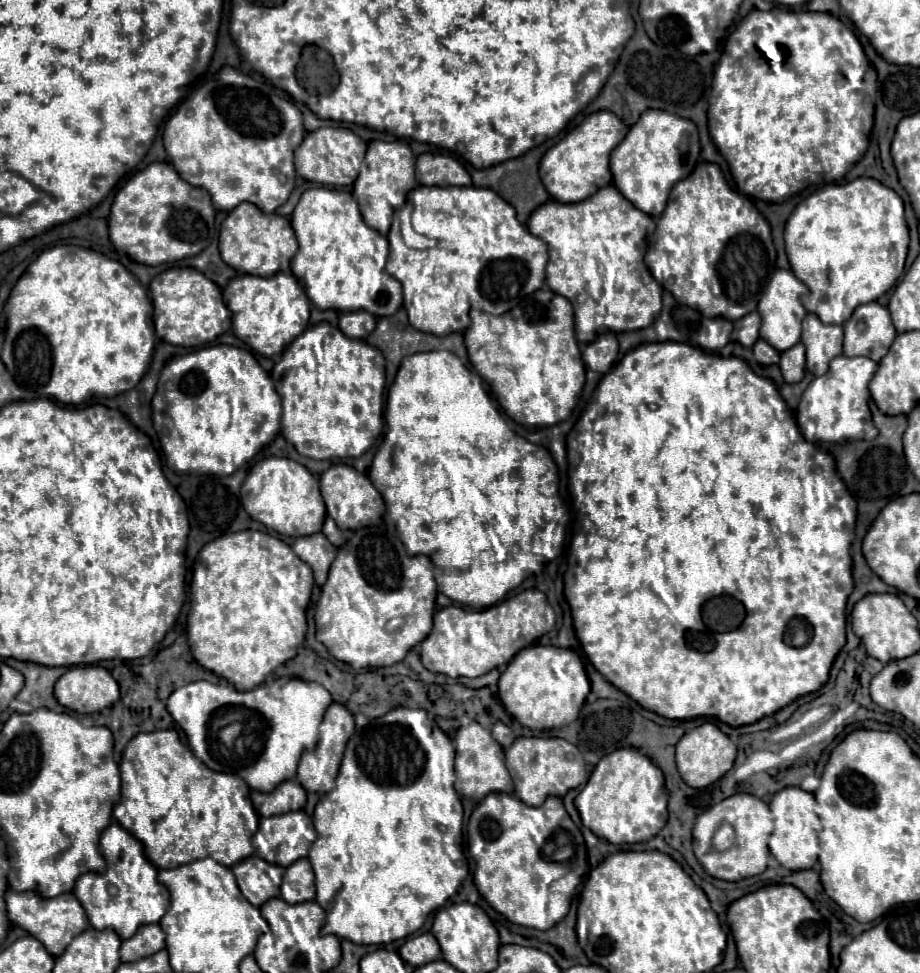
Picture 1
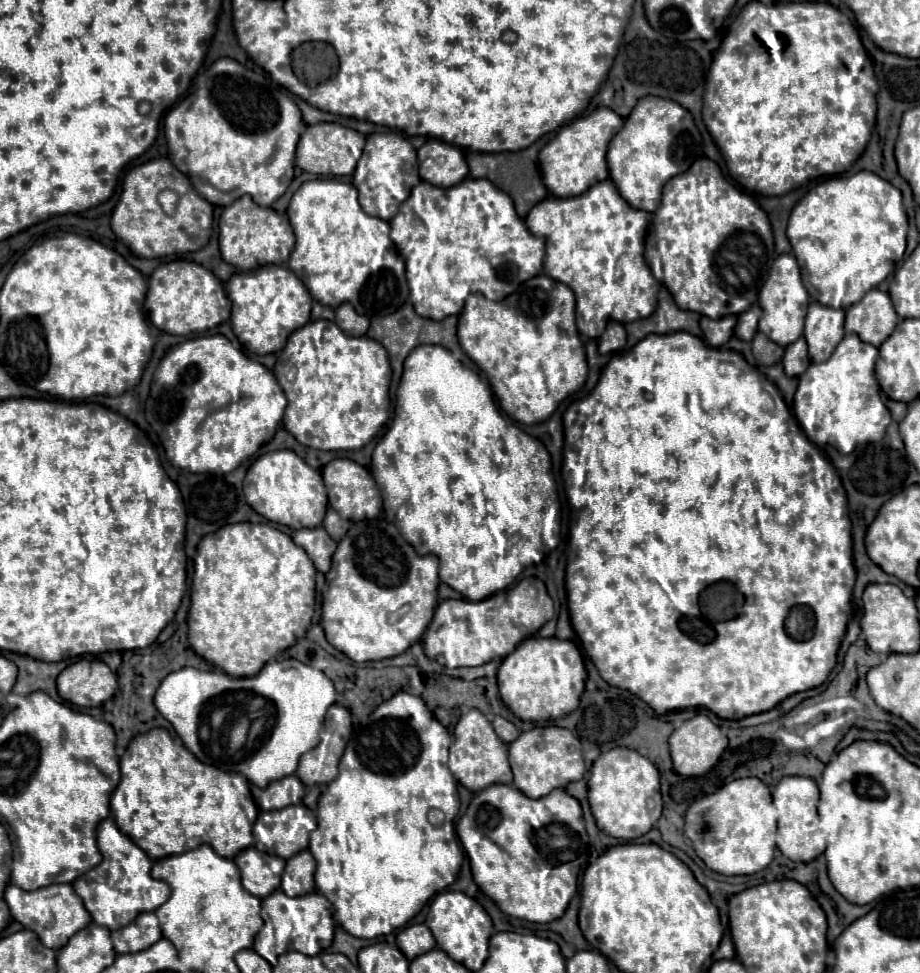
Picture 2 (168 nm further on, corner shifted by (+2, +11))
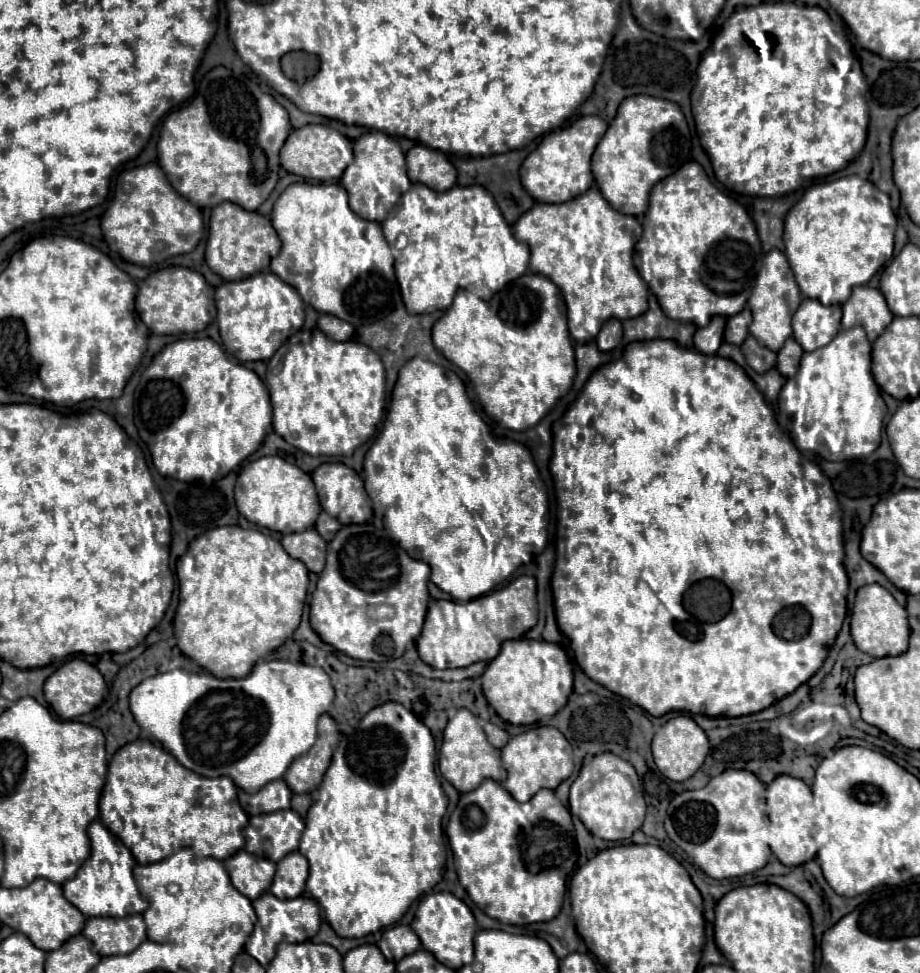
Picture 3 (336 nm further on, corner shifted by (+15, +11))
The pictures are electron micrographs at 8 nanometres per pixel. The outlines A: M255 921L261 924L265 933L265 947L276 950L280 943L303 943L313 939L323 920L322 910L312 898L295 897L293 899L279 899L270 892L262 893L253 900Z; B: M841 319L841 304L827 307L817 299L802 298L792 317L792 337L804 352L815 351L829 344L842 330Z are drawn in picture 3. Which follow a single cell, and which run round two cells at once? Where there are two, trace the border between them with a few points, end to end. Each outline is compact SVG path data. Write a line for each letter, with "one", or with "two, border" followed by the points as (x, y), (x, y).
A: one
B: one

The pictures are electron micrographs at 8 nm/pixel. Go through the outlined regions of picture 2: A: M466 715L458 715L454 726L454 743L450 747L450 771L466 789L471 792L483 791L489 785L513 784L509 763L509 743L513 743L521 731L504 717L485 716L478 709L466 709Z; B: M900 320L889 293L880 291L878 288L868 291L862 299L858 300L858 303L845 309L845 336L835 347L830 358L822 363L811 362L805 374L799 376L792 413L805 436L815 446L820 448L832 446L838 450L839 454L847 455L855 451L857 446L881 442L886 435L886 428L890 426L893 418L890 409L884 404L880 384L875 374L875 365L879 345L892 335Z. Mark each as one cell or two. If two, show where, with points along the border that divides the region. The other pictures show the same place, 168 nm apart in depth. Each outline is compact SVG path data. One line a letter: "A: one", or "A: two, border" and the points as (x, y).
A: two, border (491, 719), (491, 727), (495, 734), (508, 744)
B: two, border (845, 334), (854, 333), (861, 340), (874, 344), (878, 348)

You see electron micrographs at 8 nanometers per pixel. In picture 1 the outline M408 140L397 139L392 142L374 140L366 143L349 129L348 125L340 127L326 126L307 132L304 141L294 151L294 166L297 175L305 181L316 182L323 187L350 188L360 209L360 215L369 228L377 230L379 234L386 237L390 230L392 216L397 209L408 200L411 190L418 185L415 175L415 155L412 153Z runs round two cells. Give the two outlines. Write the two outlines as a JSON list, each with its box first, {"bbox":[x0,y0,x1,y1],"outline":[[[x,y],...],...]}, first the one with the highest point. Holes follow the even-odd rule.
[{"bbox":[293,125,366,188],"outline":[[[341,125],[337,128],[331,126],[318,128],[312,132],[307,132],[304,141],[302,141],[296,148],[296,151],[294,151],[293,162],[295,172],[305,179],[305,181],[316,182],[323,187],[352,188],[359,174],[360,167],[363,165],[366,151],[366,141],[356,135],[352,129],[349,129],[348,125]]]},{"bbox":[350,140,418,237],"outline":[[[374,140],[367,143],[367,151],[356,181],[350,188],[360,209],[360,215],[369,228],[386,237],[392,216],[408,200],[411,190],[418,185],[415,175],[415,155],[408,140],[392,142]]]}]

